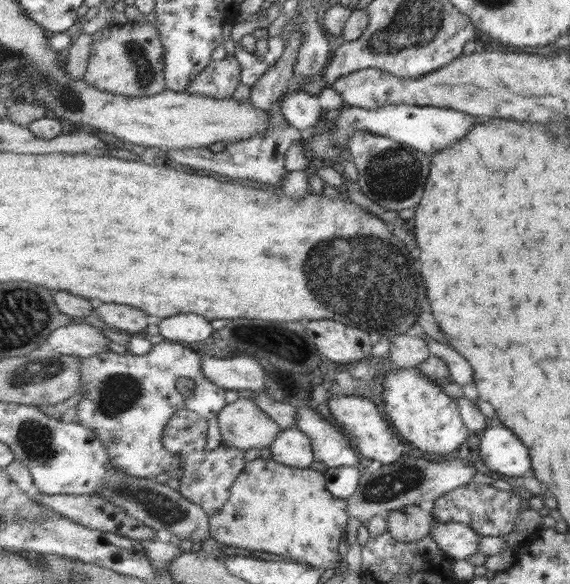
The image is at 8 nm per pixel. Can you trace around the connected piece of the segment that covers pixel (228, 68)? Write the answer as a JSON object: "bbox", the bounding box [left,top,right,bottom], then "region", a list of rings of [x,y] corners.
{"bbox":[186,55,243,99],"region":[[[234,55],[212,60],[212,63],[191,82],[186,93],[208,95],[210,98],[232,99],[236,88],[243,82],[242,68]]]}

